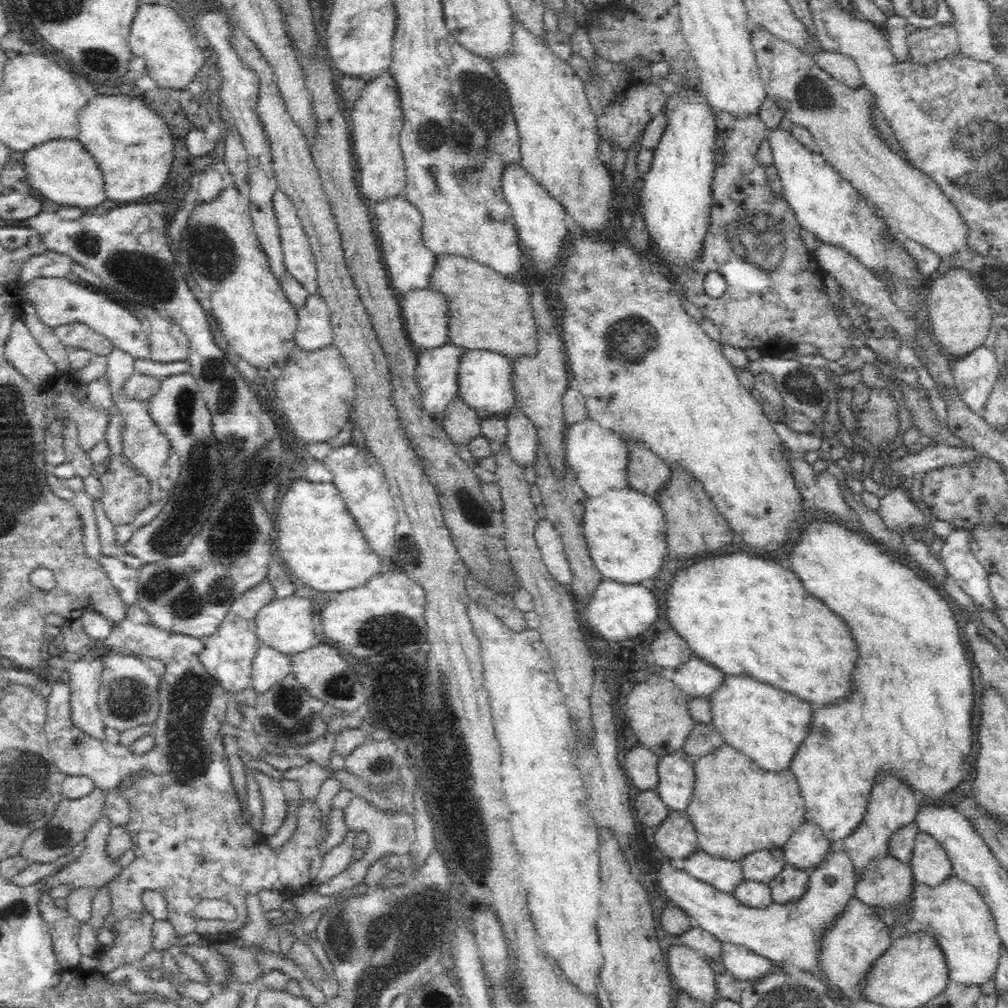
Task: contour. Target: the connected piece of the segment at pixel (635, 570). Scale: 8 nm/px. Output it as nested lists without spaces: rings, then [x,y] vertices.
[[[610,488],[602,496],[586,496],[580,514],[580,530],[594,568],[606,578],[624,584],[640,584],[654,576],[668,558],[666,516],[656,498],[634,488]]]

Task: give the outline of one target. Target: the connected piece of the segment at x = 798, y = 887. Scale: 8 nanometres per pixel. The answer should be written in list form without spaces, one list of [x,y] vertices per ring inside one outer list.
[[[786,862],[782,870],[768,880],[768,888],[774,902],[800,900],[802,892],[808,888],[808,870],[800,870],[796,864]]]

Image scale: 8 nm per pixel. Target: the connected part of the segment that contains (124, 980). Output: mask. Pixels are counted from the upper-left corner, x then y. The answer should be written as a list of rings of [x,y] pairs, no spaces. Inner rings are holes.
[[[126,962],[120,964],[118,968],[114,968],[112,972],[108,972],[110,984],[128,984],[134,992],[156,992],[156,994],[164,994],[170,998],[178,996],[178,984],[174,982],[166,982],[166,980],[156,980],[156,978],[146,978],[140,968],[136,968],[134,964]]]

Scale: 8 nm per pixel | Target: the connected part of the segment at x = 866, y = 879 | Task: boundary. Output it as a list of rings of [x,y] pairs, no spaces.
[[[884,852],[872,856],[868,864],[856,870],[854,894],[860,902],[866,902],[866,906],[900,906],[910,898],[912,878],[914,874],[908,862]]]

